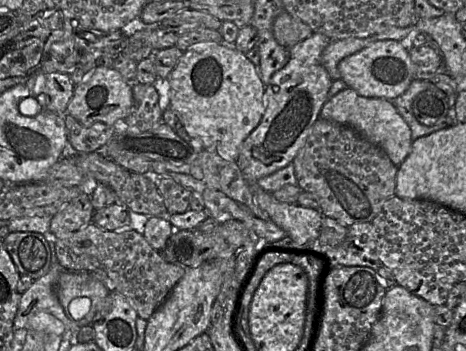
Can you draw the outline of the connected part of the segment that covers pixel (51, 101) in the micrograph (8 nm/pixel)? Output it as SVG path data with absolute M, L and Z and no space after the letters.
M39 72L29 77L25 85L32 97L36 97L37 112L43 110L44 104L45 108L53 113L66 114L66 108L75 88L70 74Z

